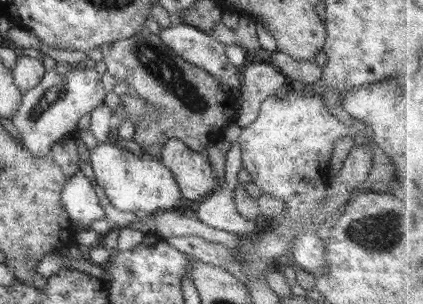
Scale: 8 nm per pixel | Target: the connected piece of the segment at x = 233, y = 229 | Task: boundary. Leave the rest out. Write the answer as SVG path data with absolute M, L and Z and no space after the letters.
M239 140L231 142L226 154L225 181L223 186L215 189L209 198L201 200L197 210L198 219L210 228L229 233L256 234L265 226L258 220L245 219L239 214L234 203L237 173L243 168Z

